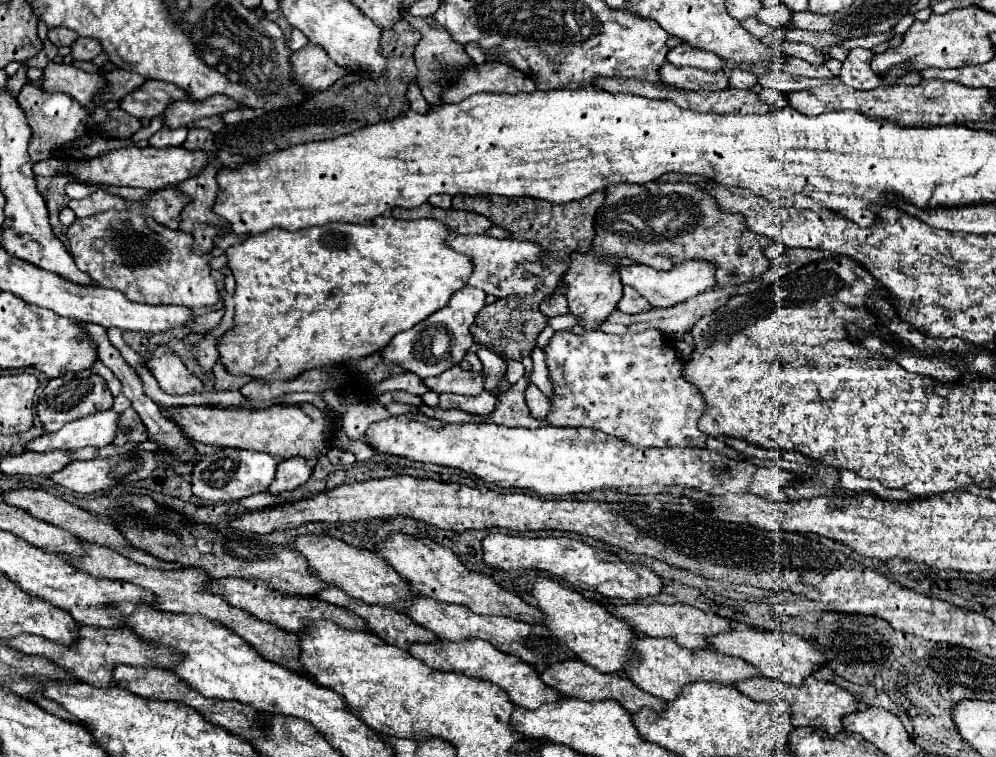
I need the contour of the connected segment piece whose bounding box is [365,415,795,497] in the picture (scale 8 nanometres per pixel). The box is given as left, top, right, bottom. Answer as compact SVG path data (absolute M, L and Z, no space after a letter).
M395 415L371 423L365 437L365 443L379 453L455 467L473 473L499 489L515 487L539 495L573 495L597 489L649 487L653 483L663 483L669 487L699 489L709 495L755 493L767 497L771 489L783 489L795 479L793 473L785 473L777 467L755 467L751 461L735 461L705 447L643 449L589 427L547 425L539 429L511 429L497 423L445 423L441 429L431 429L407 415Z

